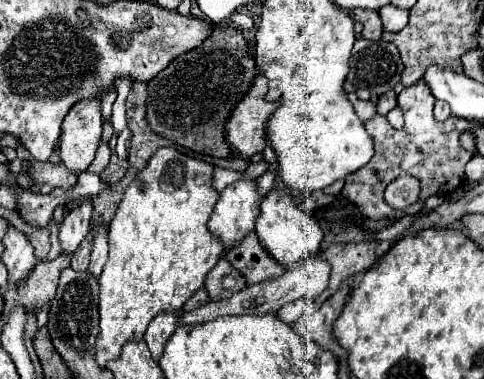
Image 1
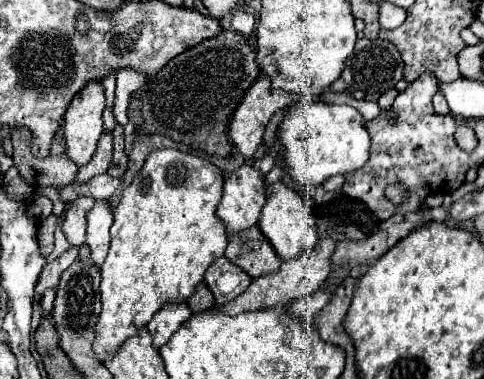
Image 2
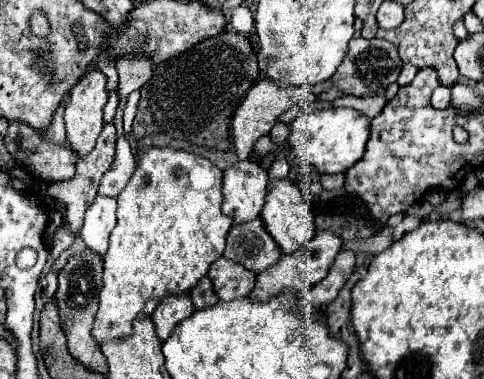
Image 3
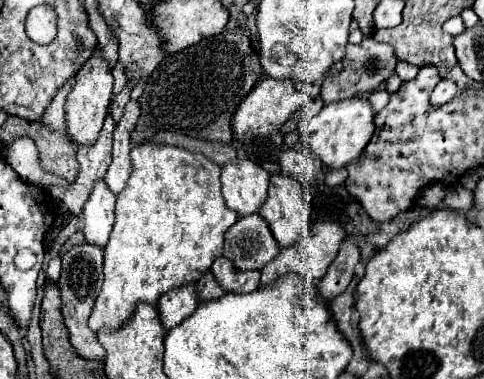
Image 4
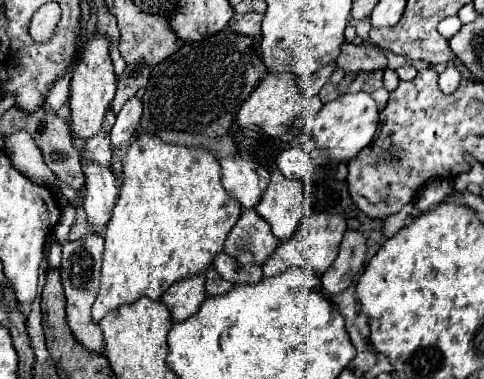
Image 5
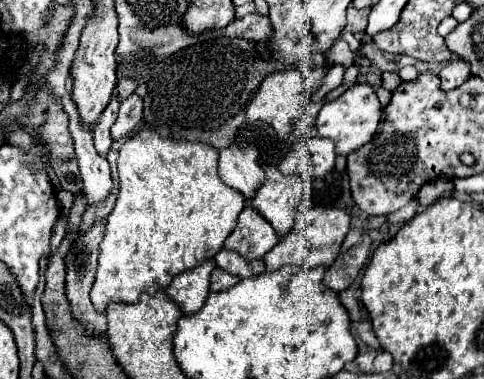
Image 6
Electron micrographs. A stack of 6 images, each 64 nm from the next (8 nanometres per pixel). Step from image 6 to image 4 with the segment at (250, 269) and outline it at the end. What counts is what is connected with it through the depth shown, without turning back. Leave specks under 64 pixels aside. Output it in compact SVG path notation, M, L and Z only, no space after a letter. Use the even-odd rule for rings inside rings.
M220 256L212 264L212 274L224 292L252 292L260 284L260 272L240 272L228 258Z

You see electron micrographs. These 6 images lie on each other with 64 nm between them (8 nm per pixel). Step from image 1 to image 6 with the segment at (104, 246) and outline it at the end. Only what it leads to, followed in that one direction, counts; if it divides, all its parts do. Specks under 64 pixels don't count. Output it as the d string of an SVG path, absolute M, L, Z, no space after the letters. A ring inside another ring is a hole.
M64 96L64 110L70 118L70 134L74 140L74 150L80 166L80 174L84 180L84 196L88 200L88 206L98 206L108 198L112 192L112 176L110 176L110 166L108 160L102 158L92 144L92 130L80 124L76 106L70 96Z

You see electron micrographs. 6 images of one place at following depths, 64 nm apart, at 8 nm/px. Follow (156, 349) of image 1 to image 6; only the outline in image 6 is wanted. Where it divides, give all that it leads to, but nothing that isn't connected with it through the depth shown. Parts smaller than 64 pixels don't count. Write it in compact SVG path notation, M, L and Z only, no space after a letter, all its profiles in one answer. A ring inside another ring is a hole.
M206 260L194 270L178 274L176 280L172 280L172 284L166 288L168 298L180 306L182 316L196 314L204 306L210 286L210 272L214 266L214 260Z

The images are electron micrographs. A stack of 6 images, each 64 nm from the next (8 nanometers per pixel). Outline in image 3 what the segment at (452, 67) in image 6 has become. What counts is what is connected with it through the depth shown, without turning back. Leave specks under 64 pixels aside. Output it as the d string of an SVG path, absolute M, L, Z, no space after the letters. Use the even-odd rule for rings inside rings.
M438 86L432 94L432 106L436 110L444 110L444 108L448 108L448 104L450 104L450 88L448 86Z

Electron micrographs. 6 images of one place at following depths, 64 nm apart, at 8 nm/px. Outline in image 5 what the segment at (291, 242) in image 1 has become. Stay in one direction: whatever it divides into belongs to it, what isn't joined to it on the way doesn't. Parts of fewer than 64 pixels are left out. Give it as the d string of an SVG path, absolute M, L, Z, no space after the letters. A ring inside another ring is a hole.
M274 170L256 212L272 226L272 232L280 242L290 240L300 226L300 220L308 214L304 204L304 184L300 180L284 178L280 170Z

